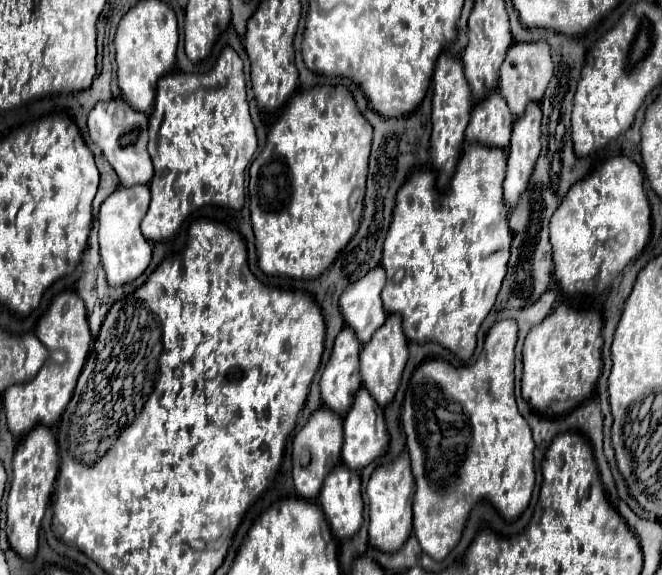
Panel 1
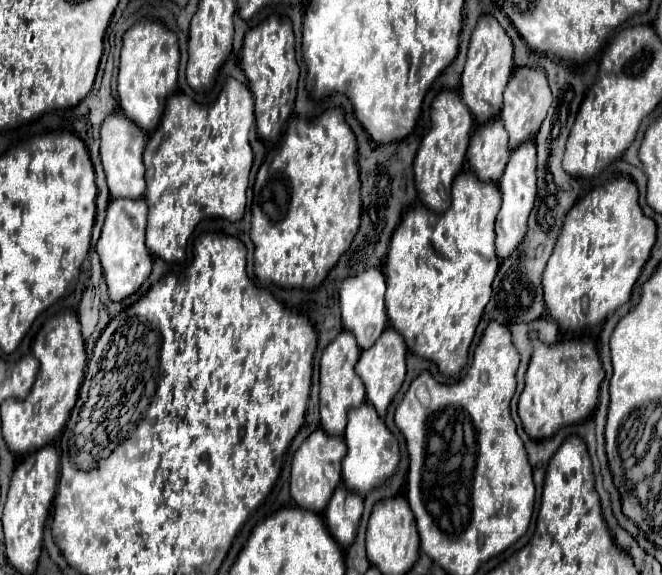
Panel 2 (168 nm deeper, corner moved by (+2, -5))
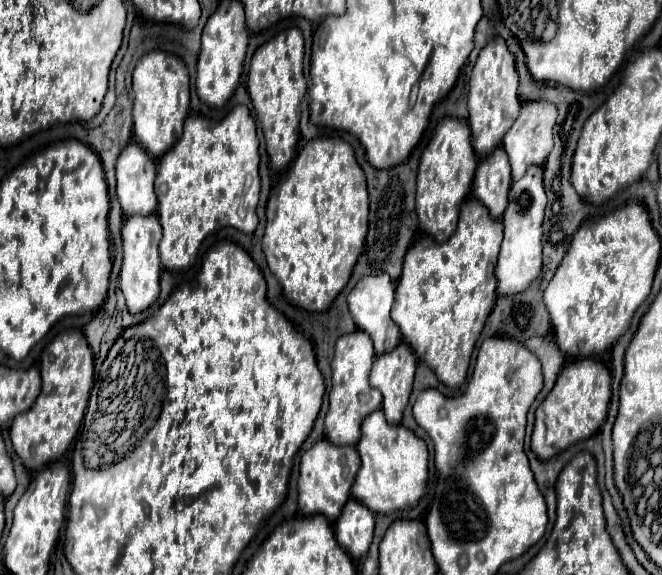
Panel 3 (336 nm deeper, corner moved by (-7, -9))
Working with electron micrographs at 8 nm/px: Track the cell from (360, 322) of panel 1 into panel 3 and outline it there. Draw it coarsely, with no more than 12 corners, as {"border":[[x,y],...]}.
{"border":[[364,276],[348,296],[358,330],[376,354],[400,342],[390,318],[394,284]]}

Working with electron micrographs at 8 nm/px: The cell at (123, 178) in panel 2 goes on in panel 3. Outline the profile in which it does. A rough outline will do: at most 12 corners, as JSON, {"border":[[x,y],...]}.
{"border":[[136,142],[116,160],[126,216],[156,212],[156,162]]}

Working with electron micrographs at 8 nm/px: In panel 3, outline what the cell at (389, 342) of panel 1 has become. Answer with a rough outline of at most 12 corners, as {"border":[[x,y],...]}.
{"border":[[406,342],[376,356],[370,386],[400,424],[412,392],[416,356]]}

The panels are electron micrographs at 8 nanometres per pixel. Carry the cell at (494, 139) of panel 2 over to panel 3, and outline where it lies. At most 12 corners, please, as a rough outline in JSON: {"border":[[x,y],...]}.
{"border":[[506,150],[480,160],[474,196],[494,218],[506,210],[512,186]]}

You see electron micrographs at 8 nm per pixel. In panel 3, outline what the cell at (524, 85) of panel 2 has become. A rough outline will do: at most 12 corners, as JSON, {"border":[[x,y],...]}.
{"border":[[522,102],[504,136],[514,180],[552,150],[558,108]]}

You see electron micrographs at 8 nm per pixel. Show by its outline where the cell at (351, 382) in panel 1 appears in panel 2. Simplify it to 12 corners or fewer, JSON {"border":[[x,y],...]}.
{"border":[[349,330],[321,356],[321,430],[343,436],[365,402],[361,356]]}

